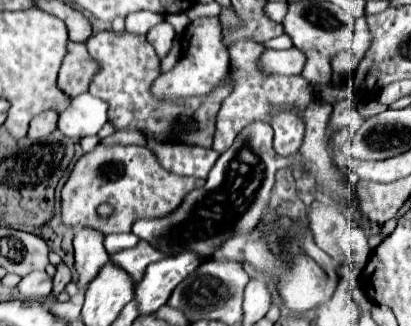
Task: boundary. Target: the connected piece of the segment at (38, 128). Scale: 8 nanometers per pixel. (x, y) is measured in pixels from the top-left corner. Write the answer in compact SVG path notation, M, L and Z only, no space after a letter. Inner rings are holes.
M44 110L42 114L38 114L32 122L30 122L30 130L28 130L28 138L40 138L50 134L56 128L56 120L58 120L58 112L56 110Z

